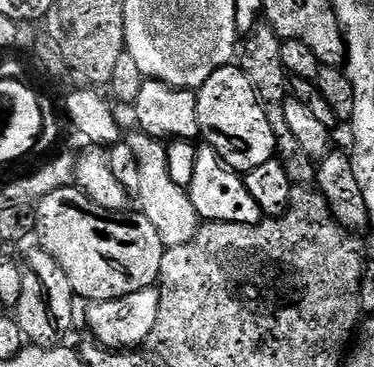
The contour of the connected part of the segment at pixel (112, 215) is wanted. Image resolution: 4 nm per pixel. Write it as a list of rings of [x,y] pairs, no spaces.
[[[74,184],[43,194],[37,200],[37,245],[54,258],[79,299],[86,298],[87,303],[107,302],[132,296],[132,292],[149,290],[157,283],[167,247],[160,240],[160,232],[152,228],[152,224],[141,212],[130,214],[131,212],[100,208],[90,202],[84,191]]]

